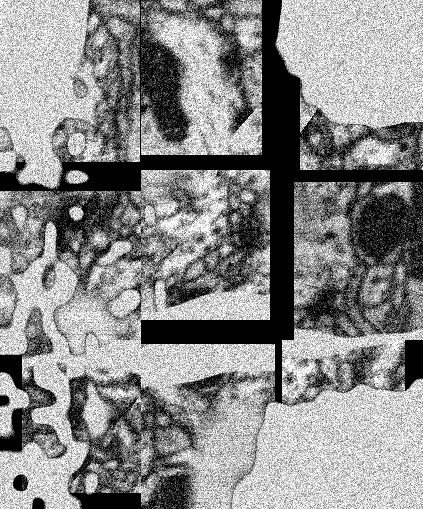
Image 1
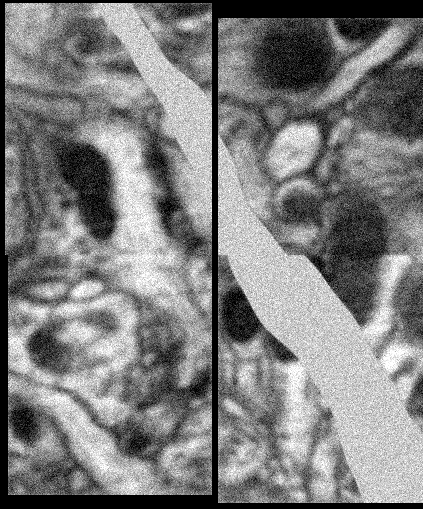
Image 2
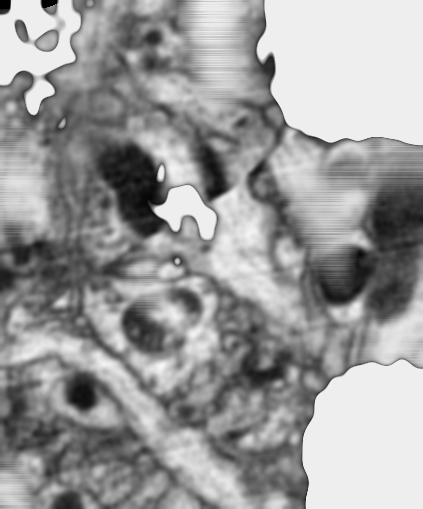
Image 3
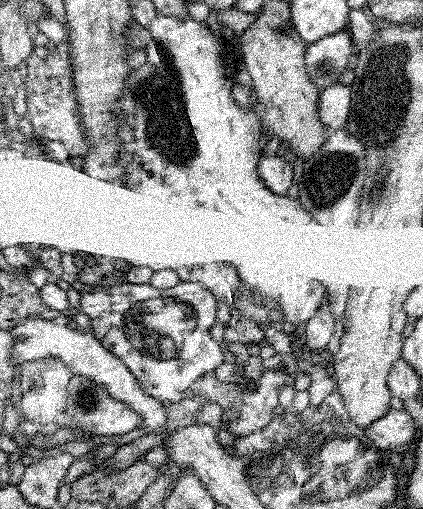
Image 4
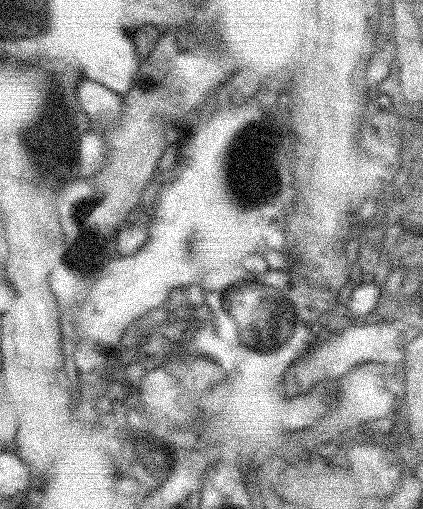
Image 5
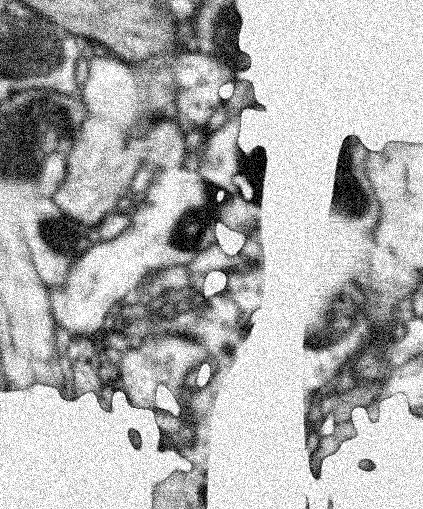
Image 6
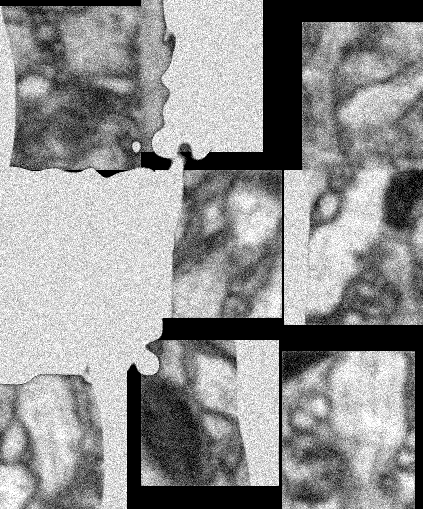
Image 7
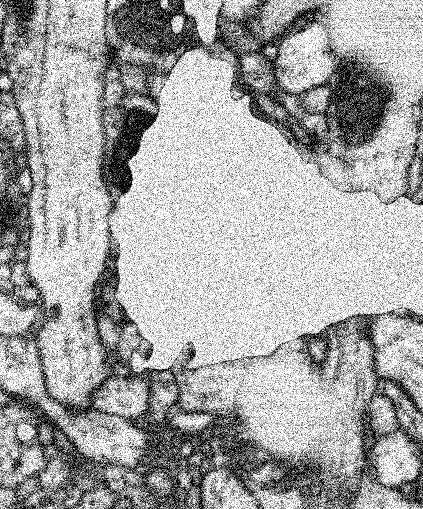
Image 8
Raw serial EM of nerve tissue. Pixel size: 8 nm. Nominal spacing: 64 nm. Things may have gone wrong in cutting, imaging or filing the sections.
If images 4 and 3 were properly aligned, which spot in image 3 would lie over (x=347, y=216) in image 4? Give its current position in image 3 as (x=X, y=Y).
(x=359, y=313)

